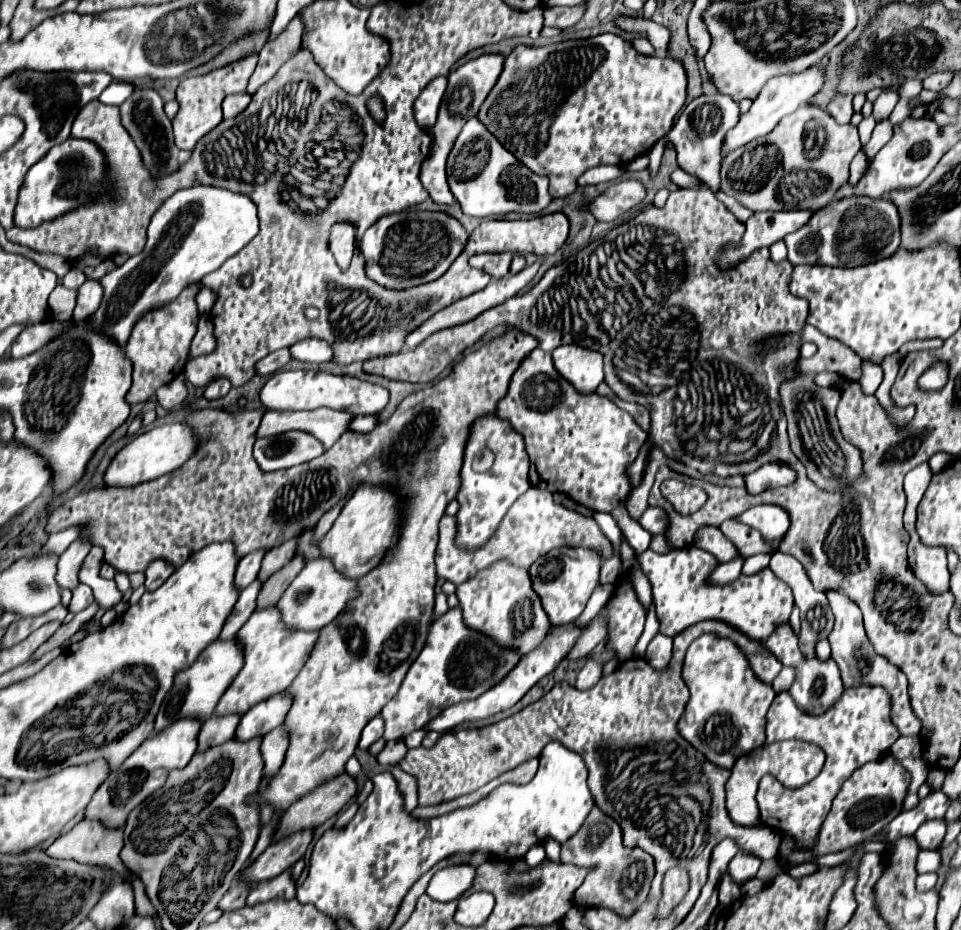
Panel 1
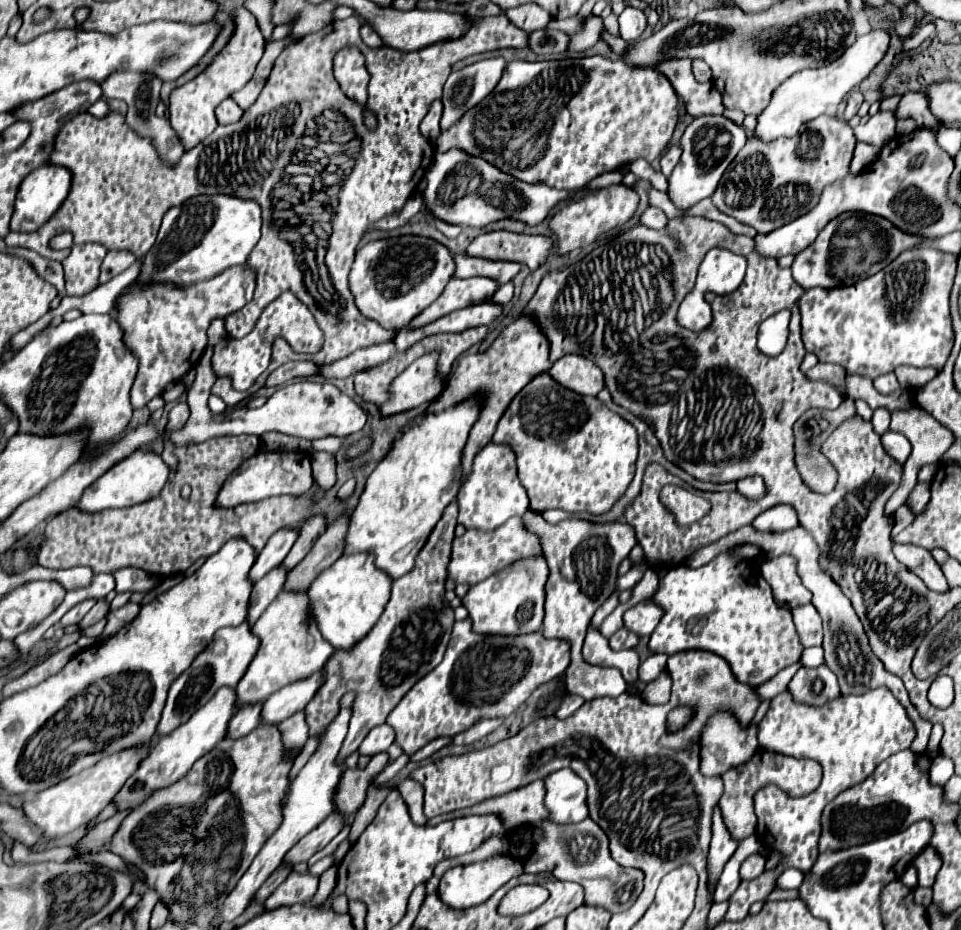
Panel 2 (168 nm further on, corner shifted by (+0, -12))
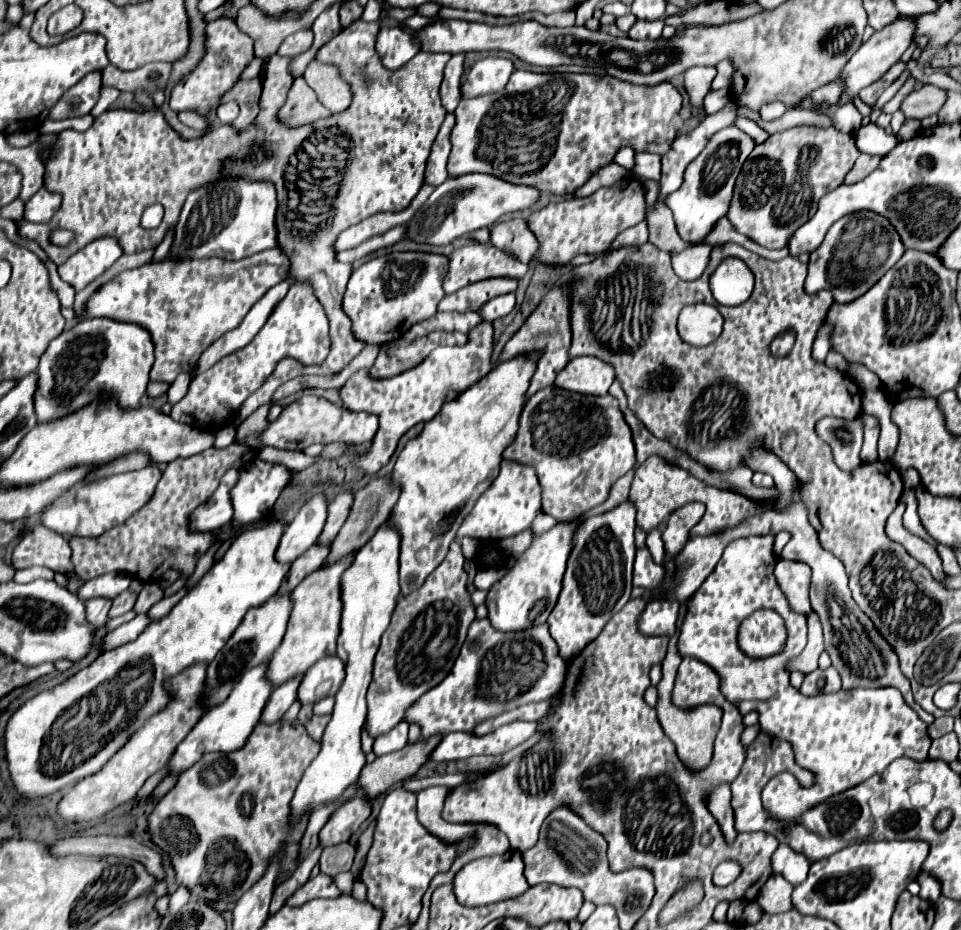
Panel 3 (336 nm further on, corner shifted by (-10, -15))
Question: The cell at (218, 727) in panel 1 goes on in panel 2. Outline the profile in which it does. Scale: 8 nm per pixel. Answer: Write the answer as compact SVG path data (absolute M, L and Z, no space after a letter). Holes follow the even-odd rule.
M246 705L246 709L238 709L228 723L226 737L238 739L238 737L244 737L246 733L250 733L252 729L256 729L260 725L260 709L262 709L262 705Z

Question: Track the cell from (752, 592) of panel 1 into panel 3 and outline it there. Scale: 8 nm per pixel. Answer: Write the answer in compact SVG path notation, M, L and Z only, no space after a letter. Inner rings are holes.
M774 534L748 536L730 542L712 576L708 576L696 596L692 596L692 604L688 604L678 648L682 656L694 656L708 664L718 674L726 700L736 704L743 716L752 710L758 712L762 730L794 744L796 762L814 774L816 784L810 788L802 788L792 774L785 772L772 778L762 792L762 804L774 818L792 820L800 816L804 808L812 808L812 804L884 772L886 766L900 756L926 760L932 740L926 734L926 724L904 702L896 688L852 688L834 694L802 696L790 686L784 666L806 646L806 616L788 606L788 600L774 578L776 562ZM762 608L772 608L784 618L788 642L780 656L750 660L738 650L738 626L744 618Z

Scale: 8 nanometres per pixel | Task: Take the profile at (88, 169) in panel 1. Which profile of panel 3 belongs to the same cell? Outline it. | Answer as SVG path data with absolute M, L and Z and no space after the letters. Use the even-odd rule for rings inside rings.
M40 188L28 202L24 210L24 218L28 222L44 222L50 220L60 206L60 196L48 192L46 188Z

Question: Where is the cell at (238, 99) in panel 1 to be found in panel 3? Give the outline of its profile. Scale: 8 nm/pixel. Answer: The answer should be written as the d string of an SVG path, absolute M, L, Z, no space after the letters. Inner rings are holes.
M228 102L228 104L222 104L218 110L216 110L216 116L222 124L232 124L232 120L236 120L238 116L238 104L236 102Z

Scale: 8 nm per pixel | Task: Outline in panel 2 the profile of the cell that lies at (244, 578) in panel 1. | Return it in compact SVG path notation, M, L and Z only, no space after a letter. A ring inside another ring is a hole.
M286 529L286 531L278 531L270 537L270 541L266 543L266 547L262 549L262 553L258 555L258 559L254 561L248 579L252 583L260 581L266 573L270 573L274 567L278 567L282 563L282 559L288 555L290 547L294 545L298 537L298 531L294 529Z

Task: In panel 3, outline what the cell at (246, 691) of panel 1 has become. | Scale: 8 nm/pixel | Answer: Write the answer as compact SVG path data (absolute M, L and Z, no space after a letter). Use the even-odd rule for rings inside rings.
M344 556L332 564L322 564L318 570L310 572L294 590L294 610L290 614L288 630L280 648L274 652L268 664L268 680L274 686L280 686L284 680L292 676L304 674L320 656L336 654L336 638L340 634L340 616L342 616L342 600L340 600L340 580L346 568L350 568L354 560L352 556Z

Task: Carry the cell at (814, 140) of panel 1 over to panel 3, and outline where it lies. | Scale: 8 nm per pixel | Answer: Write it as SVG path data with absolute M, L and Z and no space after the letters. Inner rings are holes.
M796 126L786 132L772 134L772 136L768 136L768 140L764 144L758 144L752 150L746 164L742 166L742 172L740 172L736 188L734 188L734 198L732 198L732 204L728 210L728 220L734 224L734 228L740 234L754 240L756 244L770 248L770 250L780 250L788 244L792 234L814 216L820 198L844 182L844 176L854 166L858 156L860 156L860 152L854 144L854 136L844 134L836 128ZM802 160L814 160L814 162L810 168L802 168Z

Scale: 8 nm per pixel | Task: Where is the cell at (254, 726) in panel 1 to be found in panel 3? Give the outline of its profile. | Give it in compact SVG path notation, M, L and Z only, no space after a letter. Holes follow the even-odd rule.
M338 656L320 658L302 678L298 688L298 700L302 704L316 702L324 696L334 696L336 688L340 688L344 680L344 664Z

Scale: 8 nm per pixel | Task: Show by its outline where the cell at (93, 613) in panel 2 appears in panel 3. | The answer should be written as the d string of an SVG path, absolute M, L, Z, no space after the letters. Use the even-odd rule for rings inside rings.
M126 590L126 592L118 594L118 596L114 598L114 602L112 602L110 618L116 618L116 616L122 616L122 614L130 612L130 610L134 608L136 598L138 598L138 594L136 594L136 592L130 592L130 590Z

